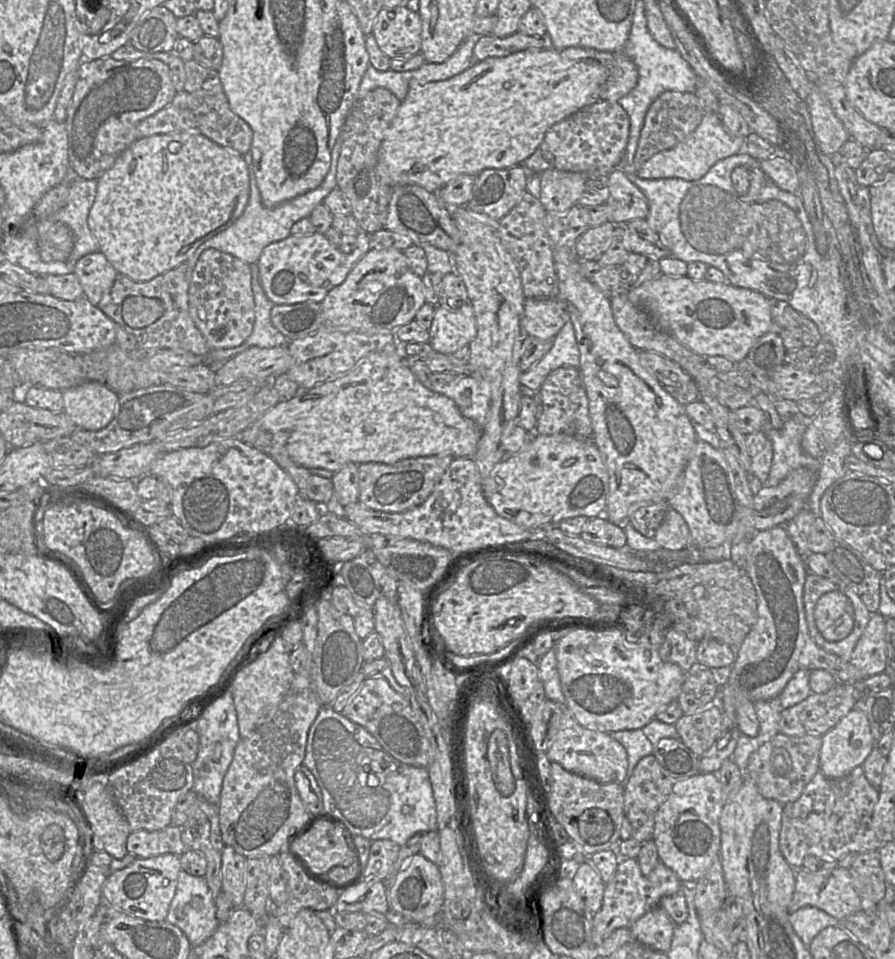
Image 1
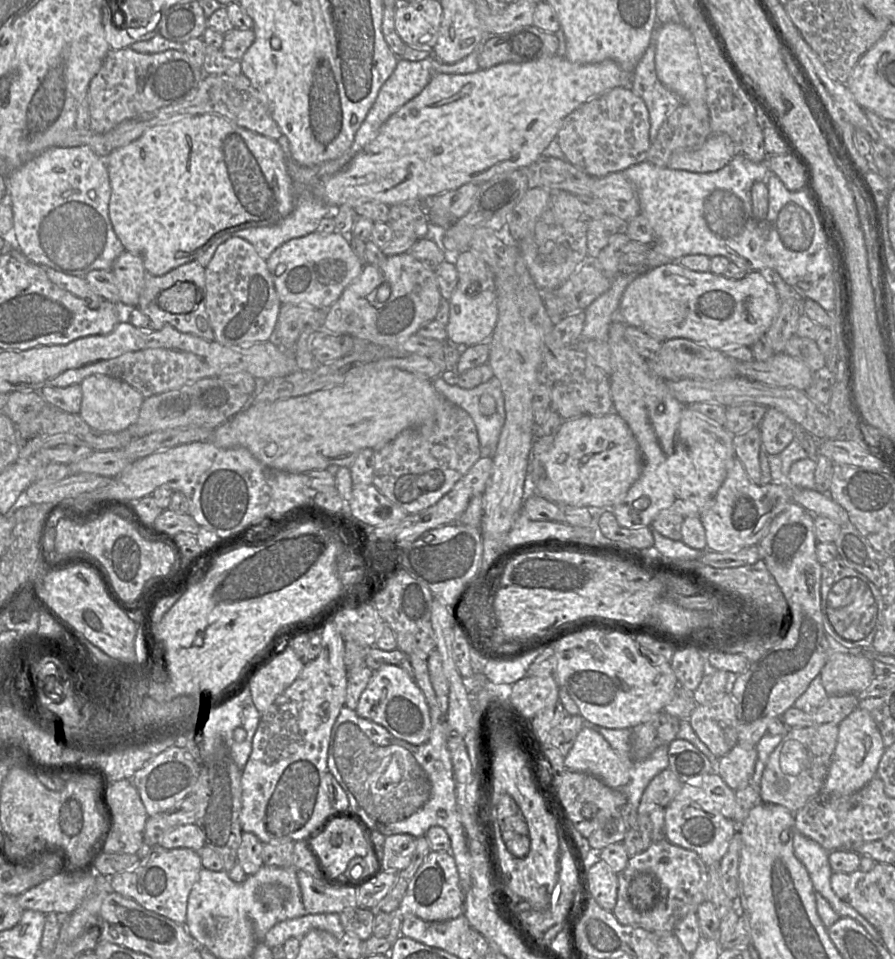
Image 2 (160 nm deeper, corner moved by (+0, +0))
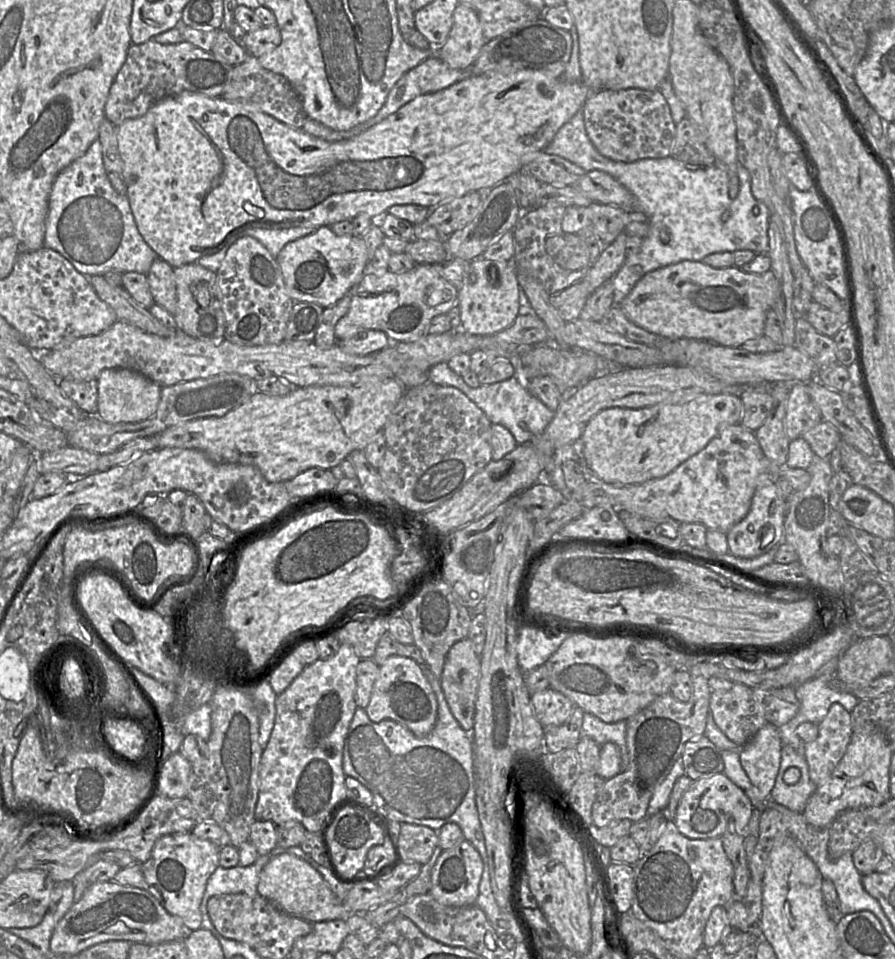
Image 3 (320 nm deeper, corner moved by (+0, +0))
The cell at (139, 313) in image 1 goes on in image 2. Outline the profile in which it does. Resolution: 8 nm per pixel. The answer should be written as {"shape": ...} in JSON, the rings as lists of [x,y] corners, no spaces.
{"shape":[[[177,282],[157,297],[158,306],[172,314],[186,314],[196,306],[197,288],[191,282]]]}

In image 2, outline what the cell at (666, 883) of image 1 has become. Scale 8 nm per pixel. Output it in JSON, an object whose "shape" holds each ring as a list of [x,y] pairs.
{"shape":[[[666,838],[653,842],[643,852],[630,857],[626,868],[618,874],[617,902],[612,910],[622,925],[643,928],[650,932],[672,933],[676,924],[706,901],[708,867],[697,853],[673,845]]]}

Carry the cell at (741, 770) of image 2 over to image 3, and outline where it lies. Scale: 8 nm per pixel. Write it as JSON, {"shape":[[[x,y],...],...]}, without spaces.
{"shape":[[[766,723],[738,751],[743,770],[766,800],[770,797],[779,773],[782,745],[778,729]]]}

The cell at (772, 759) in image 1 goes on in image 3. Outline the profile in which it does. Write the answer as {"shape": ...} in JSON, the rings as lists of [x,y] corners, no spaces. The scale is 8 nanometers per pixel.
{"shape":[[[833,704],[826,717],[818,723],[816,740],[803,745],[802,754],[808,764],[809,777],[817,786],[822,786],[844,756],[851,741],[853,725],[851,713],[840,704]]]}

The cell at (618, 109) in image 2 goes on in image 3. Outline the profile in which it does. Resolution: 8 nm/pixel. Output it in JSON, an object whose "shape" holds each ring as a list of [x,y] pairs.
{"shape":[[[600,89],[589,96],[582,112],[586,133],[601,155],[628,163],[644,158],[670,157],[676,123],[660,91]]]}

